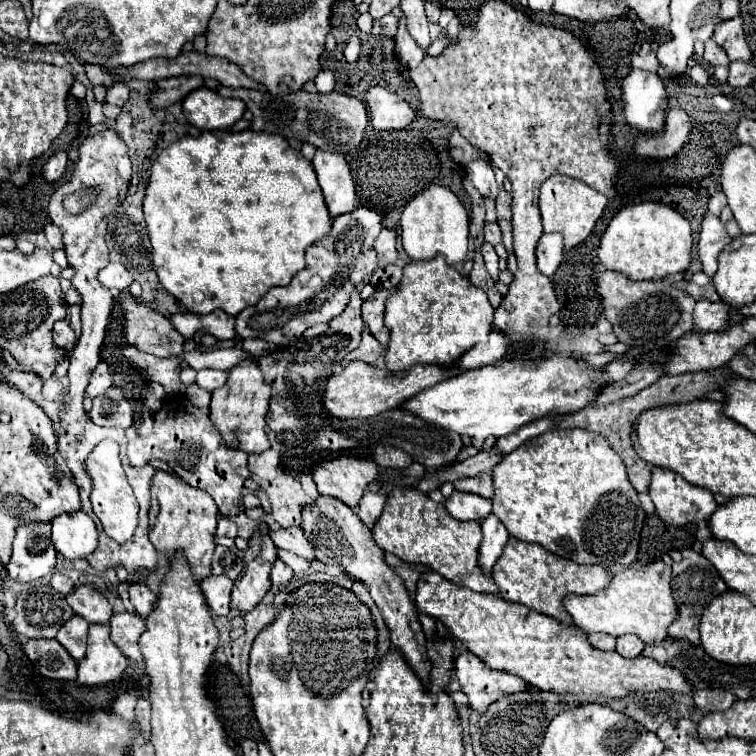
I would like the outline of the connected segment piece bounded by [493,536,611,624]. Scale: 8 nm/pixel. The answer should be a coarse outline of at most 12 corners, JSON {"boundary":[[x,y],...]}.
{"boundary":[[513,536],[493,580],[507,602],[573,624],[567,592],[607,588],[603,566],[579,566]]}

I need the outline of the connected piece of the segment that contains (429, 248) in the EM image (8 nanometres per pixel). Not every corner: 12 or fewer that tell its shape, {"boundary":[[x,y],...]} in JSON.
{"boundary":[[429,186],[401,214],[411,260],[465,260],[469,216]]}

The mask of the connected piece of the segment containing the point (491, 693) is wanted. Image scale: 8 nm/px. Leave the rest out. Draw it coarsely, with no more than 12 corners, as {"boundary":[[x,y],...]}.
{"boundary":[[471,652],[455,658],[455,674],[477,712],[525,680],[485,666]]}

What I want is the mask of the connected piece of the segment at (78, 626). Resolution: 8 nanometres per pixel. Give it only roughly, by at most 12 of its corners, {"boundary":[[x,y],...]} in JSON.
{"boundary":[[67,620],[57,640],[79,662],[87,644],[87,620]]}

